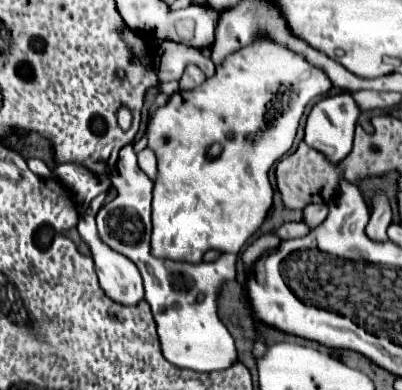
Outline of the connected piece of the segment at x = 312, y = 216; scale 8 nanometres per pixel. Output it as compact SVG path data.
M310 203L310 205L304 207L304 217L302 217L302 221L304 221L310 229L318 227L324 219L326 219L326 205L324 205L324 203Z

